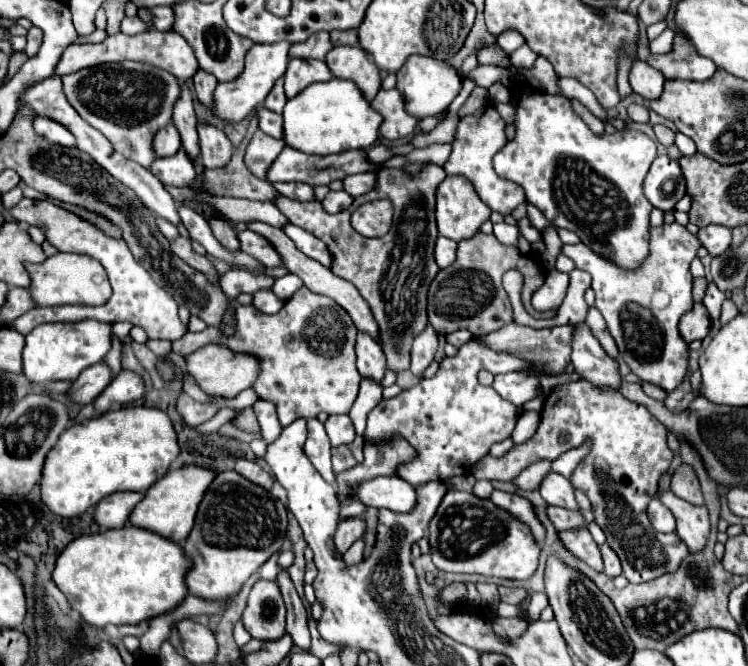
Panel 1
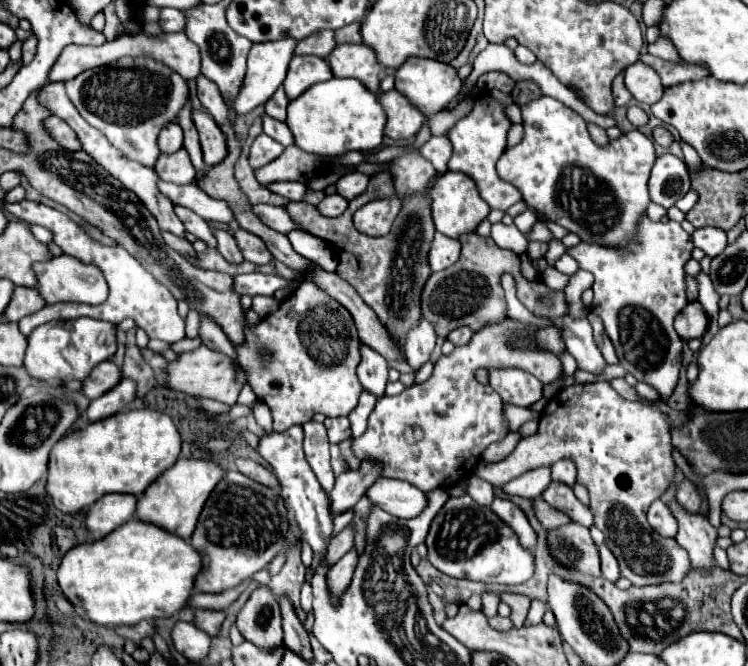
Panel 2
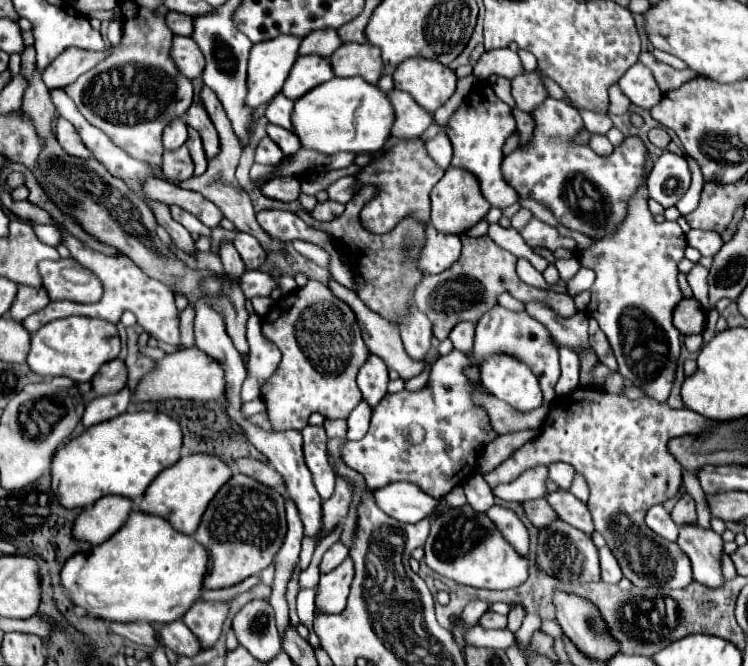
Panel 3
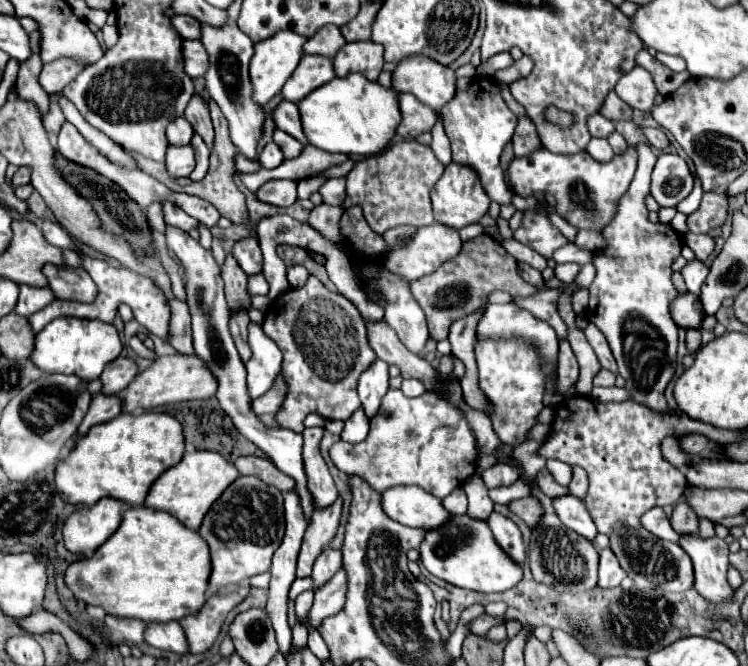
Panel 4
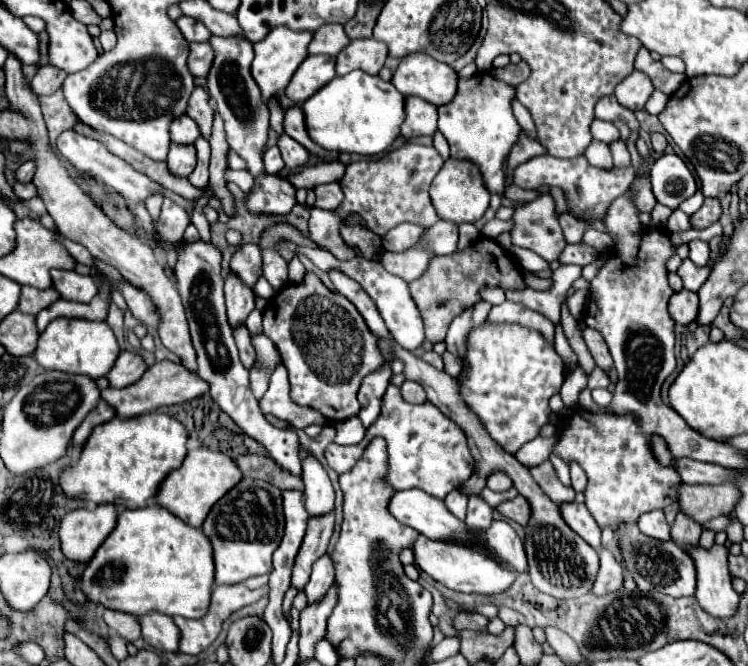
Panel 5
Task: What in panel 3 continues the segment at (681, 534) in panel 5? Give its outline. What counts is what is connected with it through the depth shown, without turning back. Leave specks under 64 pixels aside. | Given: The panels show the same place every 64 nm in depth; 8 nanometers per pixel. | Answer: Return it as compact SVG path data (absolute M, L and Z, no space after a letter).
M684 492L680 496L680 500L676 502L676 506L672 510L672 518L678 526L684 524L684 522L694 522L696 520L696 502L688 492Z

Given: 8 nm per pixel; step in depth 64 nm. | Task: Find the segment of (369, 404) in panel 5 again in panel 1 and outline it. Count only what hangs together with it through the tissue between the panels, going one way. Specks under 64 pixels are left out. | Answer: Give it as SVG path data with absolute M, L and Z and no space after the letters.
M358 332L356 336L356 366L362 376L370 376L376 382L382 382L386 372L386 360L380 344L366 332Z

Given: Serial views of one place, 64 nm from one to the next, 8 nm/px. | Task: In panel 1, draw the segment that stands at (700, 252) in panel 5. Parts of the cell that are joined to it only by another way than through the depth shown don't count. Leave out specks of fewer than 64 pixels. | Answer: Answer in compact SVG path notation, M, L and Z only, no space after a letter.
M716 224L700 228L698 238L702 246L710 252L710 256L720 256L732 246L732 230L724 226L716 226Z

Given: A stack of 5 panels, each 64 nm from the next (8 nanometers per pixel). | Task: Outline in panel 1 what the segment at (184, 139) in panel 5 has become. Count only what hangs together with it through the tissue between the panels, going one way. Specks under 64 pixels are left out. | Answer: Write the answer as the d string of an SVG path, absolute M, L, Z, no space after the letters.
M172 124L160 128L154 136L152 148L154 148L154 156L156 158L166 158L166 156L174 156L180 150L182 142L180 142L180 134L176 132L176 128Z

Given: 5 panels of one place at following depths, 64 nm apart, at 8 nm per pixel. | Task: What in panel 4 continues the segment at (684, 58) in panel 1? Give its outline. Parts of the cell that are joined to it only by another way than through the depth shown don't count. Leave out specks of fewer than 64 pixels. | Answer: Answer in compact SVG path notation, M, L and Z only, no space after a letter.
M646 48L636 56L636 64L646 68L654 76L654 84L656 84L656 88L662 96L668 96L668 92L674 92L676 88L680 88L680 84L684 84L686 80L692 78L692 74L686 72L686 70L680 72L680 74L672 72L670 68L660 64Z

